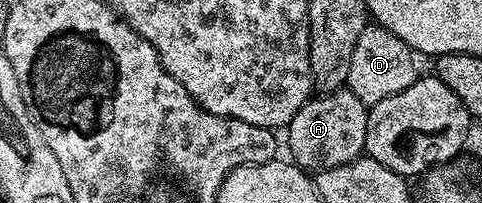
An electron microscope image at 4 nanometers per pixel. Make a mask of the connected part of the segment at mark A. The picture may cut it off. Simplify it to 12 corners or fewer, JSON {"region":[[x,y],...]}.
{"region":[[346,87],[285,127],[304,171],[364,156],[367,111]]}

